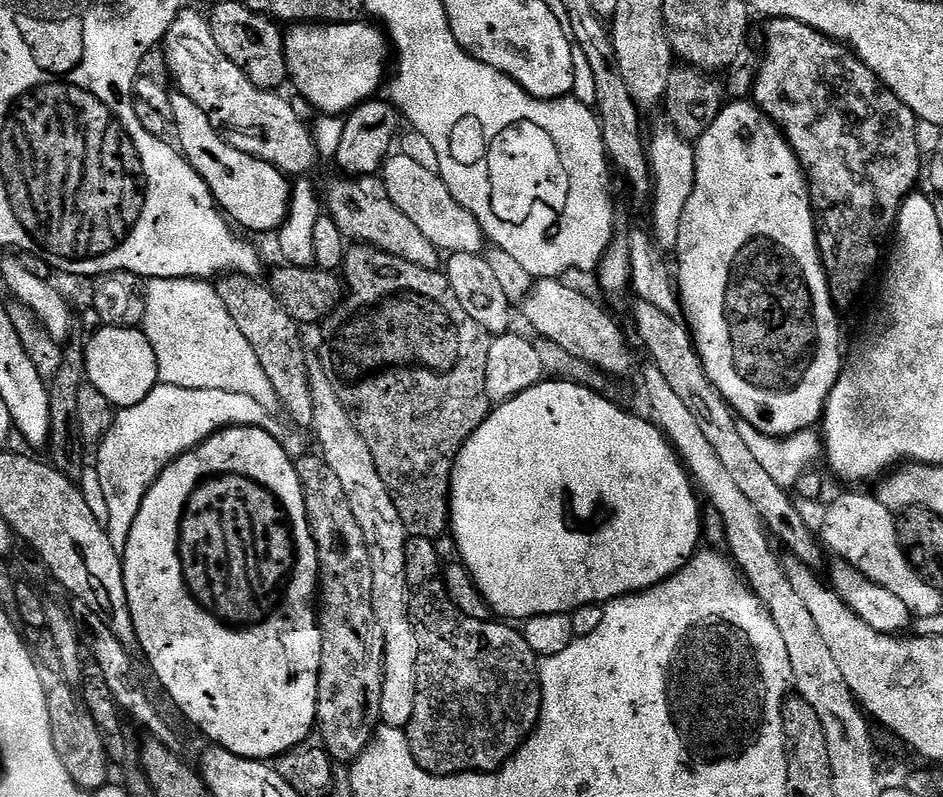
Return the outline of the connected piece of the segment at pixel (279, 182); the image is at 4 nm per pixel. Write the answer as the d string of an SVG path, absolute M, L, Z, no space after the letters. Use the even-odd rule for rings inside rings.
M176 90L171 95L170 120L174 125L174 136L176 132L178 151L200 175L202 182L206 182L206 186L212 191L212 197L226 213L227 219L233 225L241 224L252 232L275 233L288 217L288 205L292 198L289 177L225 142L216 133L214 126L210 126L210 118L206 118L206 114L202 114L202 110L198 110L198 106L194 106L190 98L186 98L186 94Z

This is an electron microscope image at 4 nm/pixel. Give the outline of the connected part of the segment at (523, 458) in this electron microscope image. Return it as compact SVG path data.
M548 378L518 394L513 400L495 405L482 426L478 426L478 430L462 446L456 459L456 469L452 471L450 532L460 547L460 560L470 570L478 590L482 590L486 602L497 617L523 622L532 616L559 612L571 614L576 608L587 604L600 606L607 601L617 600L619 596L628 596L632 592L641 592L662 583L678 569L685 568L696 555L701 547L700 536L702 540L702 511L694 481L677 456L676 449L669 444L655 423L632 414L586 386Z

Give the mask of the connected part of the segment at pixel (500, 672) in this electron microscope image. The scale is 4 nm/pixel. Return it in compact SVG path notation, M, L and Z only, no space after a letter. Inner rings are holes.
M409 536L406 542L406 582L412 631L416 634L416 697L414 714L406 729L412 761L431 776L497 772L522 747L540 721L537 661L526 646L523 635L517 629L515 632L511 623L466 618L466 614L450 602L434 540Z

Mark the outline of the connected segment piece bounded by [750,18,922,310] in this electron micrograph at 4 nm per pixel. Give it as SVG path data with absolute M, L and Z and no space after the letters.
M775 18L767 21L768 29L764 32L764 50L760 60L759 72L752 88L751 99L761 112L767 114L769 120L779 128L780 133L788 140L788 145L794 150L798 162L802 166L804 175L808 178L808 196L812 199L812 214L816 217L816 244L820 247L820 258L824 262L824 273L828 275L828 288L832 291L832 302L837 309L844 310L856 300L856 295L864 288L864 283L872 276L876 263L880 260L880 247L884 239L889 239L895 229L896 219L904 199L912 195L916 184L922 180L922 157L920 158L920 140L916 137L918 121L916 115L906 106L906 102L899 100L890 89L881 85L880 79L870 70L870 66L863 64L856 53L845 44L837 44L829 36L823 36L818 30L806 26L790 18Z

